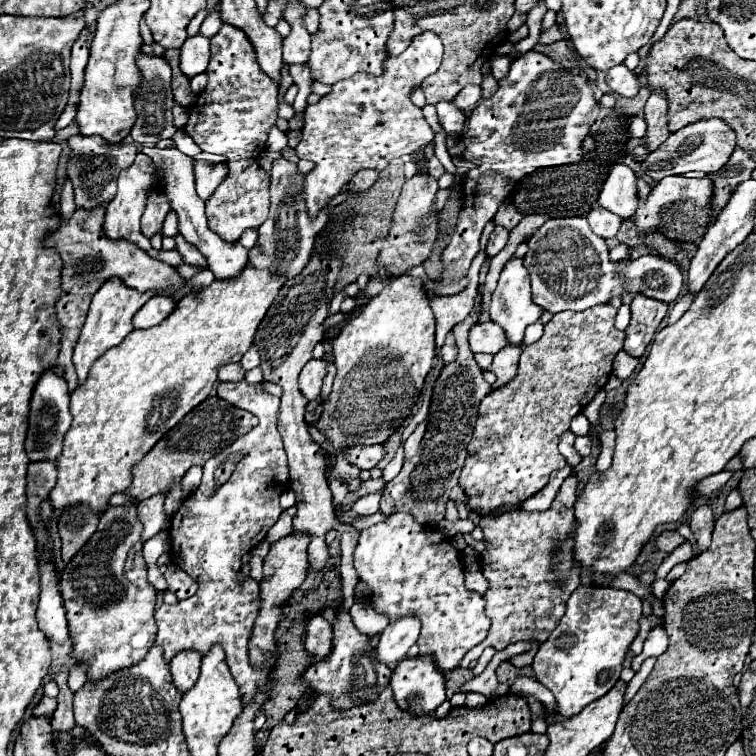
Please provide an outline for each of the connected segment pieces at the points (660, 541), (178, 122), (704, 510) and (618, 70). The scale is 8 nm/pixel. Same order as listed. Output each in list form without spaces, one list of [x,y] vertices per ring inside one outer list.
[[[662,531],[656,539],[654,539],[654,545],[658,551],[664,551],[664,553],[672,553],[684,539],[676,533],[676,531]]]
[[[174,101],[172,114],[173,114],[174,125],[178,129],[183,129],[189,117],[188,108],[185,108]]]
[[[698,507],[698,509],[692,513],[690,529],[692,529],[692,533],[694,533],[694,539],[696,539],[698,549],[700,549],[700,551],[708,549],[708,545],[710,545],[710,535],[712,535],[712,529],[714,529],[712,509],[710,509],[710,507]]]
[[[624,65],[612,67],[606,73],[606,83],[616,95],[622,95],[622,97],[634,97],[638,93],[638,87],[640,87],[638,77],[630,69],[626,69]]]

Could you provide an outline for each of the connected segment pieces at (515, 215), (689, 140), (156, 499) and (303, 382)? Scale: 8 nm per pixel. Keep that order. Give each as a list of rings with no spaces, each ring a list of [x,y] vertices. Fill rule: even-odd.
[[[502,205],[502,207],[498,209],[496,217],[494,217],[494,223],[496,223],[496,225],[502,225],[502,227],[506,227],[506,229],[510,231],[512,227],[518,225],[518,221],[520,221],[522,217],[524,217],[524,213],[520,213],[518,209],[514,209],[514,205]]]
[[[720,119],[696,121],[694,125],[686,125],[680,131],[670,133],[670,137],[642,161],[642,171],[654,181],[660,181],[666,175],[684,175],[688,171],[716,173],[728,163],[734,149],[736,149],[736,133],[732,133],[732,127],[726,121]]]
[[[154,495],[136,505],[136,515],[144,525],[142,541],[148,541],[156,533],[168,527],[168,515],[164,513],[164,495]]]
[[[312,359],[304,365],[300,377],[298,377],[298,385],[302,395],[308,401],[314,401],[320,395],[320,387],[322,387],[322,379],[326,375],[326,365],[320,359]]]

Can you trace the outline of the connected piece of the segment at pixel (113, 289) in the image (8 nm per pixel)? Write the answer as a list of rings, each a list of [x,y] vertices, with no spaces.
[[[118,277],[108,279],[92,297],[90,303],[90,311],[86,317],[86,323],[82,327],[82,333],[78,337],[78,343],[74,347],[74,365],[76,365],[76,373],[78,373],[78,385],[82,385],[86,381],[86,375],[92,367],[92,363],[106,353],[110,347],[118,345],[124,341],[124,337],[134,329],[132,325],[132,317],[136,315],[136,311],[152,297],[154,293],[140,293],[132,287],[126,287]]]

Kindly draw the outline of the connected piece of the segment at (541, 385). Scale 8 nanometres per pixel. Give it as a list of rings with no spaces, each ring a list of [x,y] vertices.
[[[608,303],[590,307],[580,313],[556,313],[550,323],[544,325],[544,335],[536,343],[524,347],[514,381],[494,389],[482,399],[472,441],[468,443],[468,457],[460,473],[460,487],[466,491],[468,505],[474,511],[480,509],[482,515],[500,509],[512,511],[524,499],[538,493],[548,483],[548,475],[552,471],[566,465],[566,459],[558,451],[558,435],[570,427],[570,419],[578,415],[606,385],[612,371],[612,359],[622,349],[624,331],[614,327],[614,317],[616,309]]]

